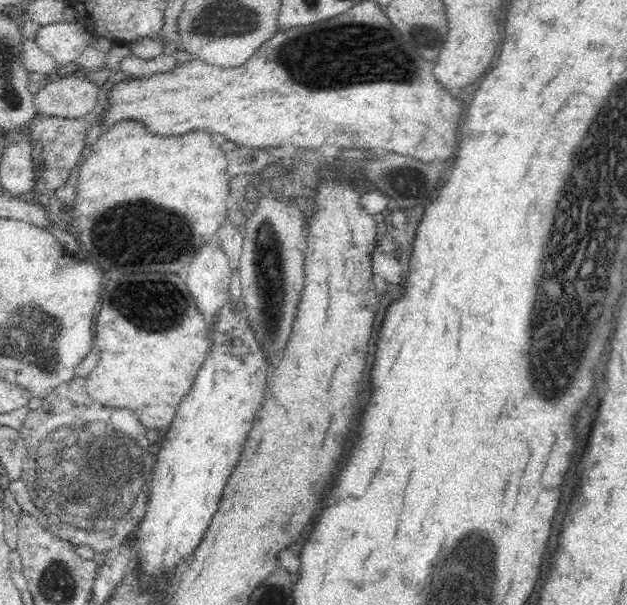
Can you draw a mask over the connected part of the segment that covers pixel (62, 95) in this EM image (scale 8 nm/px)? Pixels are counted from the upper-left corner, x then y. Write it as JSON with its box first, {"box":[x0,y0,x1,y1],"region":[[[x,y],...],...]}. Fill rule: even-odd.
{"box":[34,71,99,119],"region":[[[66,71],[52,82],[41,91],[34,91],[37,113],[71,119],[98,110],[99,89],[84,79],[84,73]]]}

